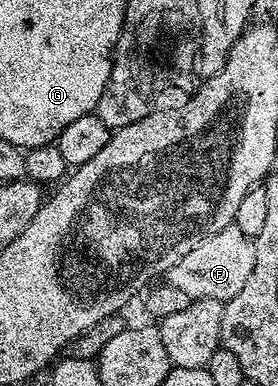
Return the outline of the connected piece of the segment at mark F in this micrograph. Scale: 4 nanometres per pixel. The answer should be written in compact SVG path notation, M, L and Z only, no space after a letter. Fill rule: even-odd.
M233 225L220 229L220 233L212 233L192 253L184 253L176 265L167 271L165 282L176 285L191 299L220 299L227 300L236 297L240 289L248 282L252 273L252 265L256 265L256 249L253 238Z

